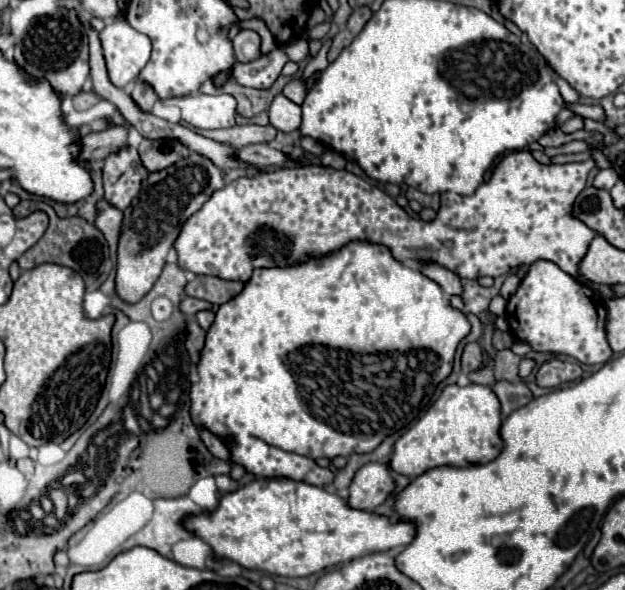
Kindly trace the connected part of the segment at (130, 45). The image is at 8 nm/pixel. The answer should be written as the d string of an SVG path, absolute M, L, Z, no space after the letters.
M123 18L109 22L99 32L109 78L117 88L135 80L151 54L151 42L145 34L133 30Z

